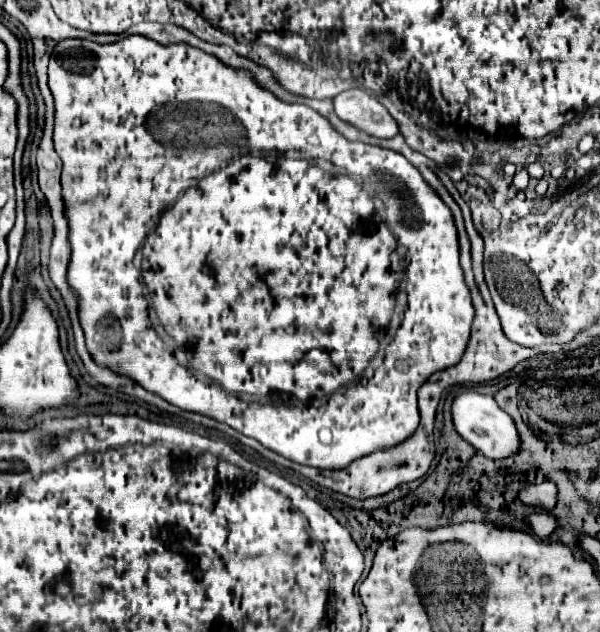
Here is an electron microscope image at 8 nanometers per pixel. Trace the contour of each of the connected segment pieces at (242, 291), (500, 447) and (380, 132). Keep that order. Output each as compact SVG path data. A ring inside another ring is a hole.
M127 36L127 38L119 40L119 42L105 44L105 46L95 44L95 42L87 42L87 40L61 40L61 42L53 48L51 58L49 58L49 90L51 90L53 102L55 102L53 144L55 144L55 152L59 154L61 162L63 162L61 186L63 186L63 196L65 196L65 216L69 216L69 228L71 228L69 238L71 238L71 246L73 246L73 260L71 260L71 264L69 264L67 280L69 280L69 286L75 288L77 294L79 294L81 326L83 326L83 332L85 332L85 338L87 338L87 348L89 348L93 360L97 360L97 364L107 366L107 368L113 368L115 372L121 372L121 374L133 378L137 384L141 384L143 388L147 388L147 390L159 394L161 398L165 398L167 402L171 402L173 406L177 406L177 408L181 408L181 410L197 412L197 414L209 416L209 418L213 418L213 420L225 422L225 424L229 424L231 428L239 430L241 434L259 440L259 442L261 442L263 446L267 446L269 450L273 450L273 452L277 452L277 454L281 454L281 456L285 456L285 458L289 458L289 460L293 460L293 462L307 464L307 466L315 466L315 468L345 468L345 464L349 464L349 460L355 460L357 456L365 456L365 454L373 452L373 448L385 448L385 446L399 444L399 440L405 440L405 436L409 436L409 432L413 432L413 428L417 428L419 412L417 412L417 396L415 396L415 392L417 392L417 388L427 380L427 376L431 376L431 374L437 372L437 370L449 368L449 366L457 364L457 360L461 360L461 356L463 356L463 352L465 352L465 344L467 344L467 340L469 340L469 328L471 328L471 320L473 320L473 306L471 306L469 290L467 290L465 282L463 282L463 272L461 272L461 266L459 266L457 230L455 230L455 226L453 226L451 210L449 210L449 208L443 204L443 200L425 184L425 180L421 178L421 174L417 172L417 168L415 168L413 164L409 164L409 162L405 160L405 156L401 156L399 152L393 152L393 150L385 150L385 148L381 148L381 146L371 146L371 144L365 144L365 142L349 142L349 140L345 140L339 132L335 132L335 130L331 128L331 124L329 124L323 116L319 116L319 114L317 114L315 110L311 110L309 106L285 104L285 102L277 100L271 92L259 88L259 86L249 78L247 72L233 70L233 68L225 66L223 62L219 62L215 56L205 54L205 52L201 52L201 50L197 50L197 48L191 48L191 46L187 46L187 44L161 46L161 44L157 44L157 42L149 40L149 38L143 38L143 36ZM233 158L255 158L255 162L243 162L243 164L237 162L233 174L231 174L231 170L227 170L227 178L223 180L223 178L221 178L221 172L223 172L223 176L225 176L225 168L227 168L227 166L231 168L231 160L233 160ZM321 160L327 160L327 162L331 162L331 164L335 164L335 166L339 166L339 168L345 168L345 170L347 170L347 166L351 166L351 174L349 174L349 176L345 176L345 172L341 172L341 174L329 174L329 172L325 172L323 168L317 166L317 162L321 162ZM373 194L375 194L375 196L381 196L381 202L385 202L385 206L383 206L383 216L385 216L387 228L385 228L385 224L377 222L377 220L381 220L381 216L377 216L377 214L373 212ZM389 230L393 232L393 236L395 236L397 240L391 240L391 236L385 236L385 232L389 232ZM143 242L145 242L145 248L141 250L141 252L143 252L143 266L141 266L141 270L139 270L139 268L135 268L133 258L135 258L137 250L143 246ZM401 256L405 258L405 264L407 264L407 266L405 266L405 272L408 278L407 282L405 282L405 288L403 288L405 294L407 294L407 310L403 312L403 318L401 318L401 324L399 324L399 328L397 328L397 332L395 332L395 338L391 338L391 340L389 340L389 346L383 350L382 366L377 368L373 377L367 378L363 384L357 384L357 386L353 386L353 388L345 388L347 392L345 392L343 398L339 398L339 400L325 400L325 404L313 404L313 396L325 396L325 392L333 392L333 388L341 388L341 384L349 384L349 380L357 380L357 376L361 376L361 374L365 372L365 364L369 364L369 360L377 356L377 344L379 344L377 330L379 330L379 326L383 326L383 324L389 322L391 312L393 312L393 286L397 286L397 284L403 280ZM141 272L145 272L143 284L147 286L147 294L149 294L149 298L151 298L153 304L155 304L155 310L157 310L157 316L159 316L161 326L165 328L165 332L167 332L179 346L185 348L185 352L187 352L187 356L189 356L189 366L191 366L191 368L197 368L199 372L205 372L205 376L209 376L209 378L213 380L213 384L211 384L211 382L205 382L205 380L199 380L193 372L189 372L189 368L181 366L179 360L175 358L173 350L161 340L161 336L159 336L157 330L153 328L153 322L151 322L149 312L147 312L149 300L147 300L147 294L145 294L145 286L141 284ZM115 330L119 330L119 340L109 338ZM239 394L247 394L247 396L253 396L253 398L247 398L247 400L245 400L245 398L241 398Z
M465 390L461 394L457 394L453 398L453 406L451 406L451 418L453 418L453 426L457 430L457 434L469 442L475 450L479 450L481 454L485 454L487 458L507 458L511 454L517 452L519 448L519 434L517 428L511 420L509 414L505 414L497 402L493 400L493 396L487 394L479 394L473 390Z
M353 88L337 94L333 108L343 122L349 122L373 138L393 138L397 134L397 122L365 90Z

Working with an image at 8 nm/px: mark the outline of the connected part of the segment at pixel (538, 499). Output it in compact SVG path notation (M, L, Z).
M541 482L541 484L525 484L517 498L525 504L525 506L533 506L533 508L545 508L551 510L555 506L555 496L557 496L557 488L553 482Z

